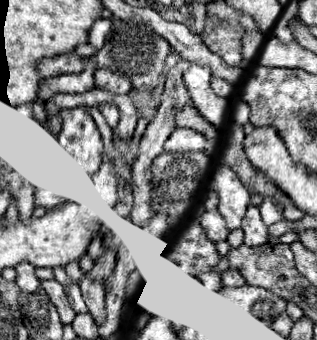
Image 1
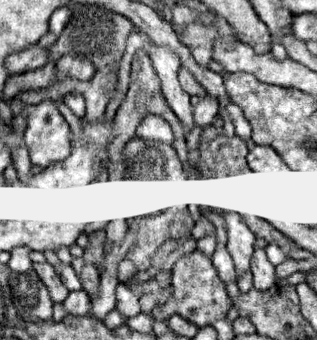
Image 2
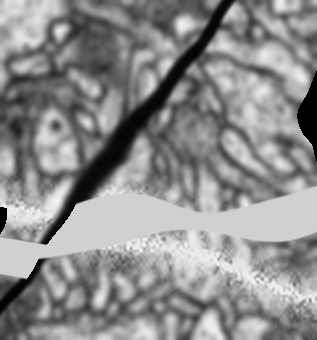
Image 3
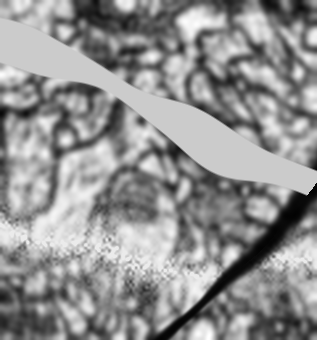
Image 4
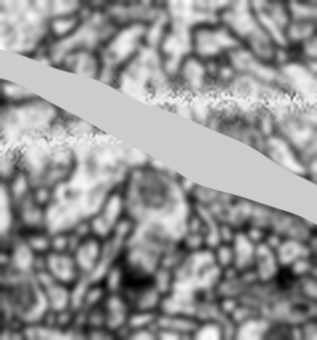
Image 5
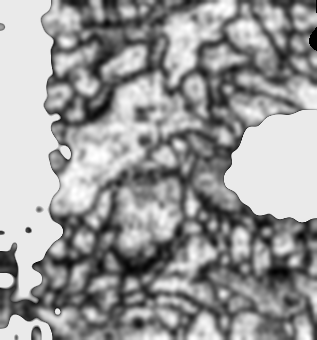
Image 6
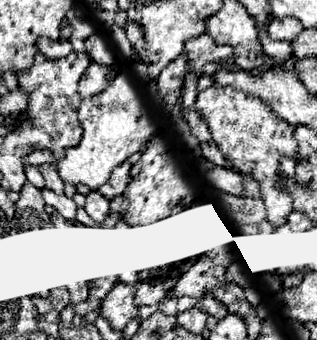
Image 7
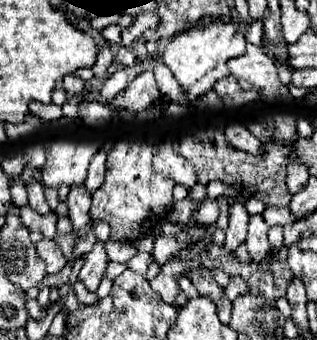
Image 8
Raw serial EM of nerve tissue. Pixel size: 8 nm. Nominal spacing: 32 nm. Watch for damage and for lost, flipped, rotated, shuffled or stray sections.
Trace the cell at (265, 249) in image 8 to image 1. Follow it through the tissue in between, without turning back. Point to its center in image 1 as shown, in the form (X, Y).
(256, 231)

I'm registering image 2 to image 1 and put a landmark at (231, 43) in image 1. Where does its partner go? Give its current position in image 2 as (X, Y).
(202, 40)

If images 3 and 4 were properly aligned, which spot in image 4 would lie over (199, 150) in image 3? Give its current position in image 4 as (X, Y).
(222, 223)

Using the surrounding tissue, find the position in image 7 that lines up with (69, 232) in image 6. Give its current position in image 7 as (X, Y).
(82, 200)

